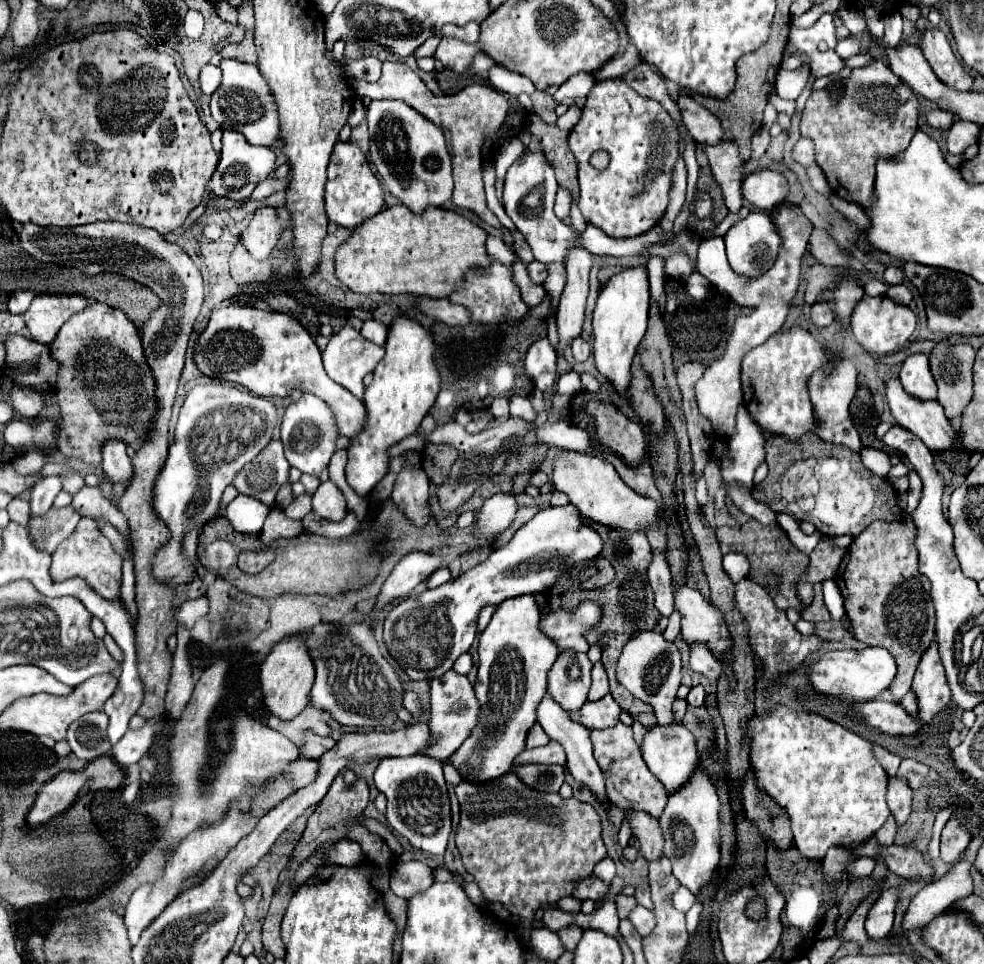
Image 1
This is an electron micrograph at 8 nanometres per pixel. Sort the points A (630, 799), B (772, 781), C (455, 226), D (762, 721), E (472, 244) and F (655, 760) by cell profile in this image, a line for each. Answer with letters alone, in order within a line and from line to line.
A
B D
C E
F

